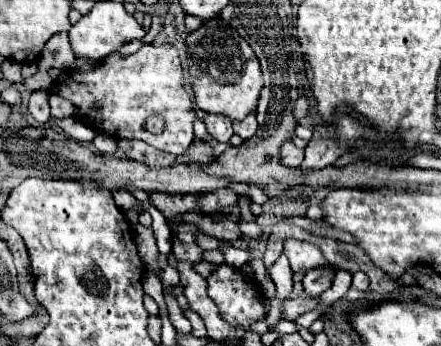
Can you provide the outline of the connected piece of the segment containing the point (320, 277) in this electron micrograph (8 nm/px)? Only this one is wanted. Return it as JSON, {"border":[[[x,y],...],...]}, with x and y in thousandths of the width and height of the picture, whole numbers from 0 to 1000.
{"border":[[[744,775],[744,786],[698,786],[685,809],[694,855],[703,855],[703,861],[726,855],[735,838],[748,832],[753,803],[757,803],[757,775]]]}

